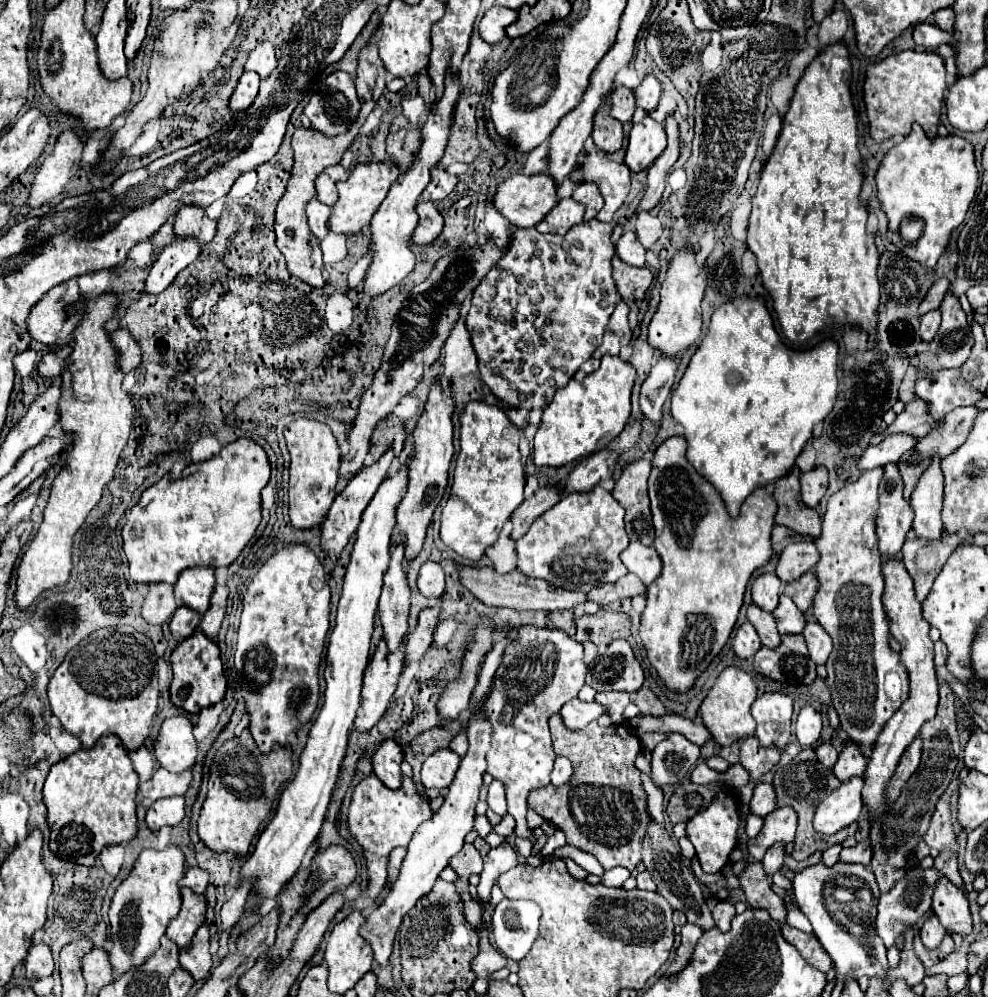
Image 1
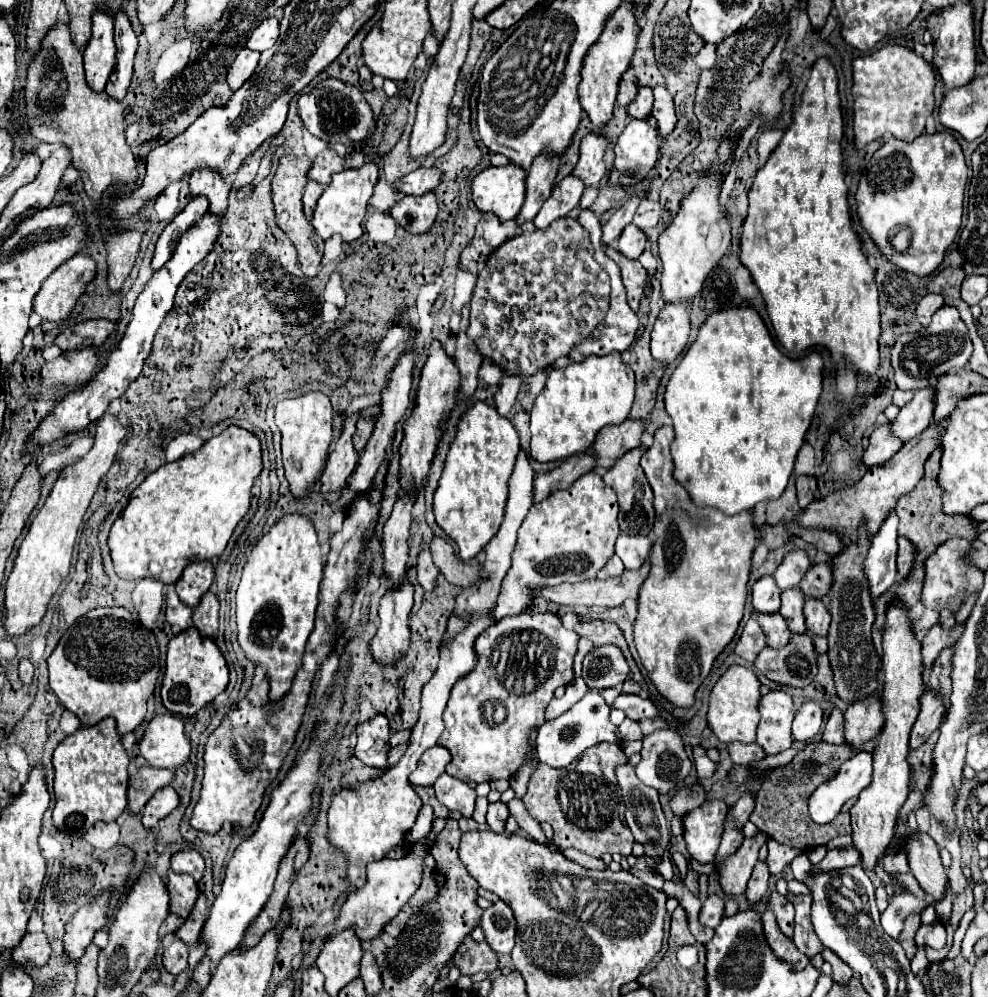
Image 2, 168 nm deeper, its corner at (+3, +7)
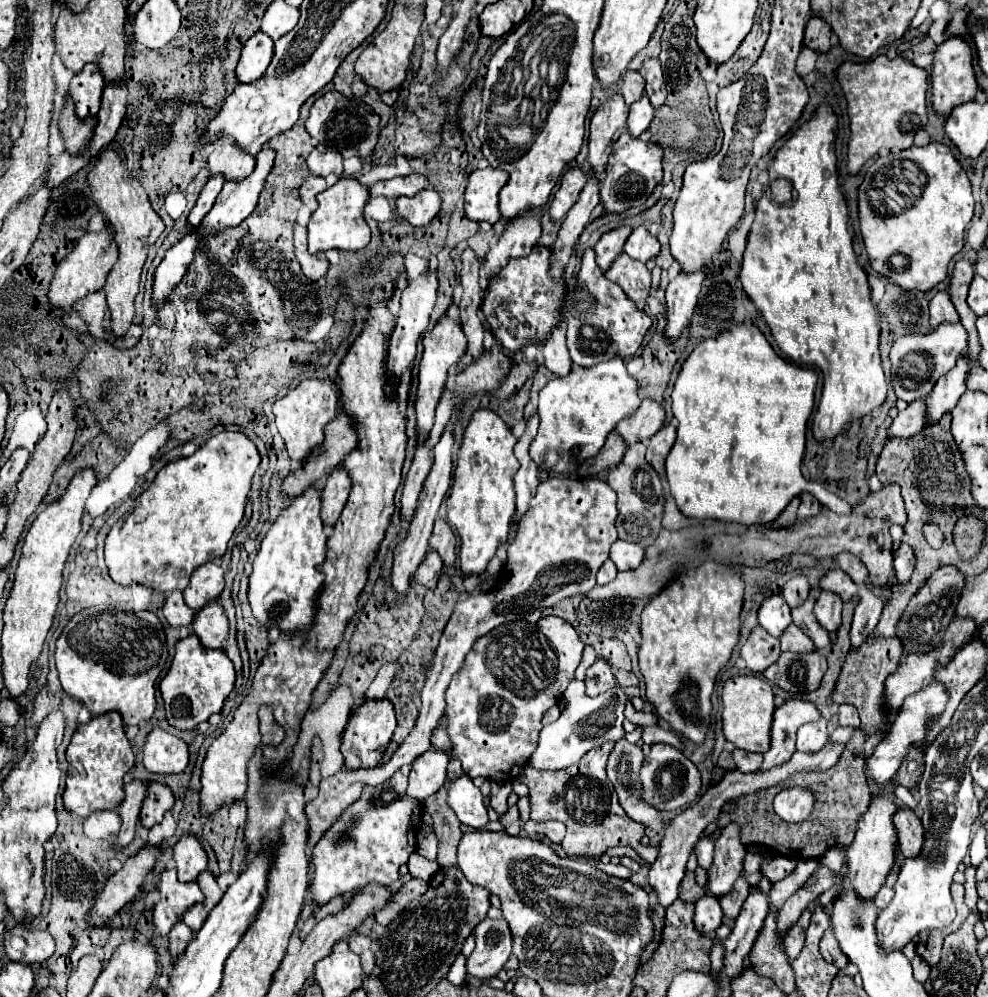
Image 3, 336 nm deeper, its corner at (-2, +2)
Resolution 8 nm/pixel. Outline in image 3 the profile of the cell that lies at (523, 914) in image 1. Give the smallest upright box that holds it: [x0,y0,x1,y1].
[465,918,511,980]

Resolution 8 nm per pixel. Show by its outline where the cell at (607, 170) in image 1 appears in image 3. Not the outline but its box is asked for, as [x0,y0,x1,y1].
[567,248,653,366]

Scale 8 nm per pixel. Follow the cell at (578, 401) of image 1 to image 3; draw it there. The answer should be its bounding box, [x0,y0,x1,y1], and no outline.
[531,358,641,474]

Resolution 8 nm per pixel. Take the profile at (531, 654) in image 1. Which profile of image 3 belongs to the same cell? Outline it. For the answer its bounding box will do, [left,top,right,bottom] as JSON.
[445,616,585,782]

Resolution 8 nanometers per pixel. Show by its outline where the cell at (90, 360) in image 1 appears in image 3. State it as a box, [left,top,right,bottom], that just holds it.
[3,468,97,698]

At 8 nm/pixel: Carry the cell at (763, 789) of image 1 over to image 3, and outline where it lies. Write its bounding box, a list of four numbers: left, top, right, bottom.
[707,824,745,898]

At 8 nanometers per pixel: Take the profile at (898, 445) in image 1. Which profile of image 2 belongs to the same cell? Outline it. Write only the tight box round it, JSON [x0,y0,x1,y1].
[890,387,934,443]

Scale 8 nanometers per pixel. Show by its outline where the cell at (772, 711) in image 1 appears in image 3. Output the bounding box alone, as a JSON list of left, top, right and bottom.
[759,700,821,772]

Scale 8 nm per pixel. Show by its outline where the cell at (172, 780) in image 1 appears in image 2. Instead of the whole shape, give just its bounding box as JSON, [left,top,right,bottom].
[128,767,174,813]

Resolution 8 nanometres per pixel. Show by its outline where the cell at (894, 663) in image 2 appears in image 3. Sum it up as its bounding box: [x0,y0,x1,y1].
[847,784,897,900]

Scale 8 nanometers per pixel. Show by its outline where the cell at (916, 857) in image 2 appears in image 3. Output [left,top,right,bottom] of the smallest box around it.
[893,806,923,856]

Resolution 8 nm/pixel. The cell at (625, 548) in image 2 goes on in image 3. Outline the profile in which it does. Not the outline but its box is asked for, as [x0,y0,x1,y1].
[609,540,645,572]

